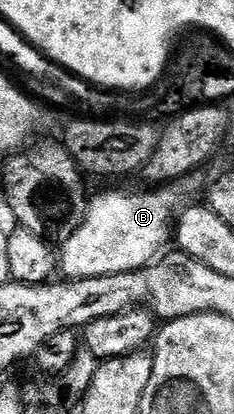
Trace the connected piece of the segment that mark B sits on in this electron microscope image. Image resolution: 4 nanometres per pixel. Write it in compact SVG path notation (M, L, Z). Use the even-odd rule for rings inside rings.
M175 188L153 189L156 189L153 193L127 193L124 189L112 189L109 193L98 194L93 201L91 198L83 217L79 218L77 225L80 226L58 249L58 269L64 272L61 274L68 279L90 279L129 273L149 264L165 248L164 240L167 237L169 240L170 224L180 201L179 195L172 190Z

